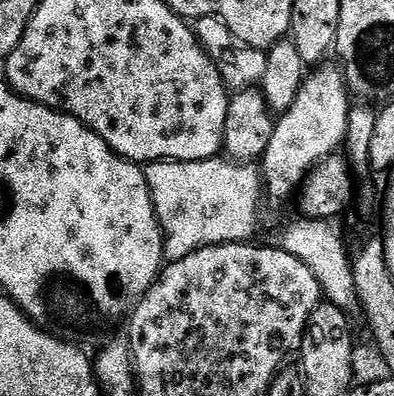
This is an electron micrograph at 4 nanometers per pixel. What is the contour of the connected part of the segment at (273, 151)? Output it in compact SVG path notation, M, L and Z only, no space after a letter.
M318 65L305 78L295 102L276 119L271 144L267 144L265 157L260 159L264 189L277 202L287 201L292 194L294 197L314 166L329 154L338 153L347 136L351 109L349 86L340 65L329 65Z

